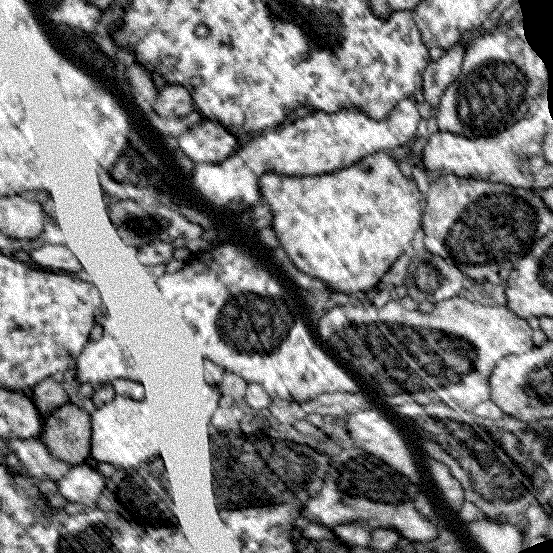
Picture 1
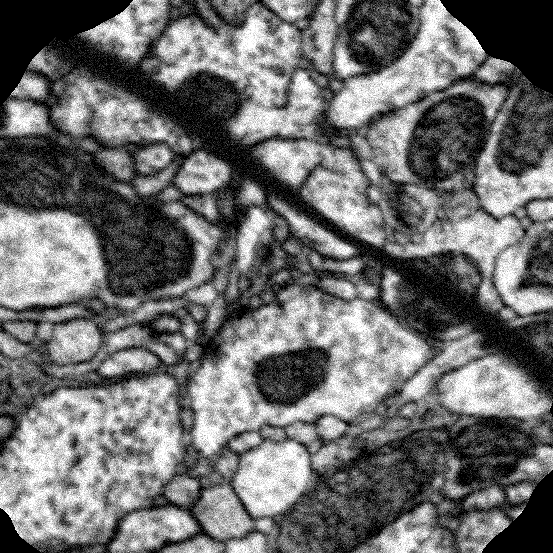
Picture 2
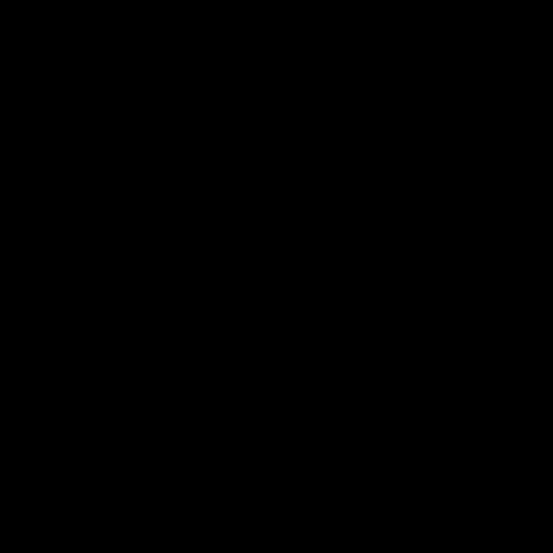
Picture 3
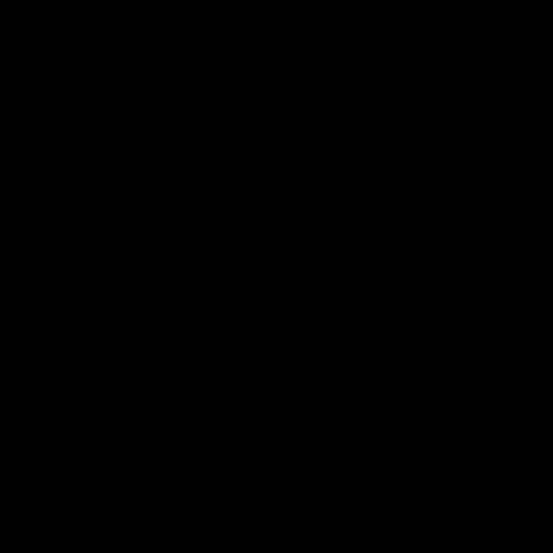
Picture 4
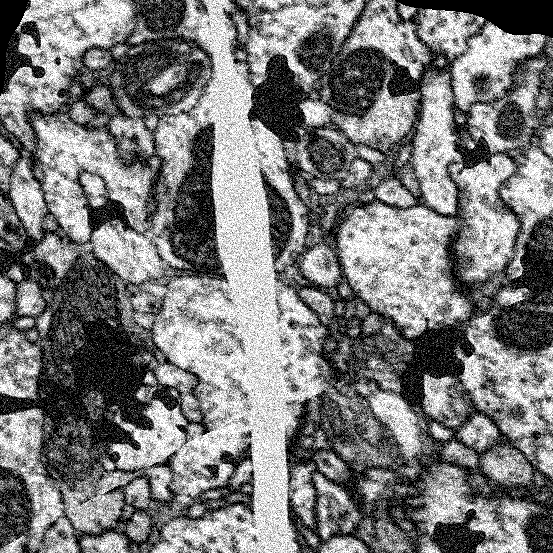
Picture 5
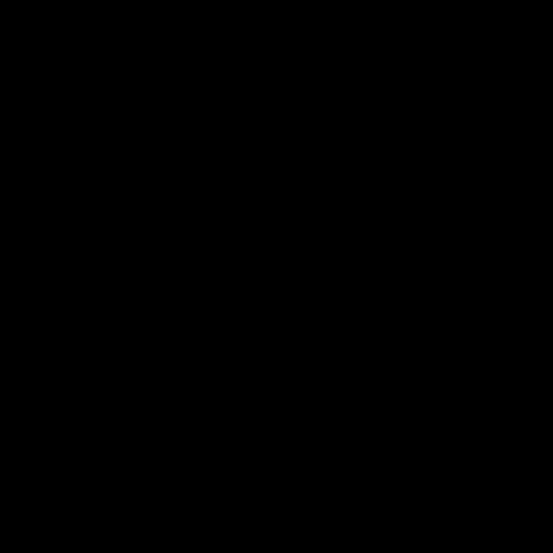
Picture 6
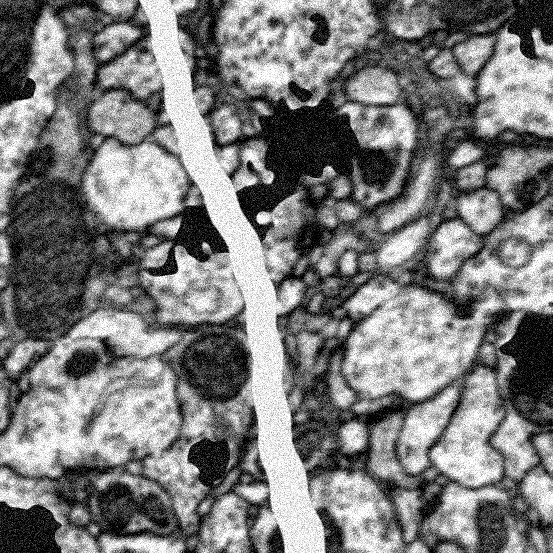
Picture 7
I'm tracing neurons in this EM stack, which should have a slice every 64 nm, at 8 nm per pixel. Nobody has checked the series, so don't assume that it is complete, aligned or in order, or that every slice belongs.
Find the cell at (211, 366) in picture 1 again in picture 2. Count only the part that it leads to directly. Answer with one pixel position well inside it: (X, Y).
(273, 433)

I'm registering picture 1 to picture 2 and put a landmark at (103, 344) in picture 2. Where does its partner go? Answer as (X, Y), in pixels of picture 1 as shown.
(46, 234)

